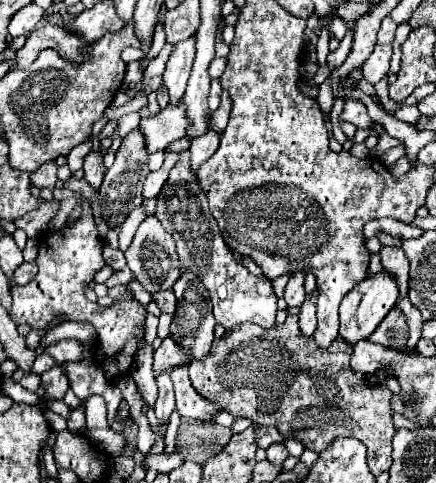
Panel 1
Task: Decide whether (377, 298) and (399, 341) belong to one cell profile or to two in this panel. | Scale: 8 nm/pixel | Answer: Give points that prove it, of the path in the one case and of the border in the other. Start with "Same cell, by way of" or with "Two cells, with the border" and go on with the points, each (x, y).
Two cells, with the border (368, 339), (384, 320), (384, 317), (394, 308)

